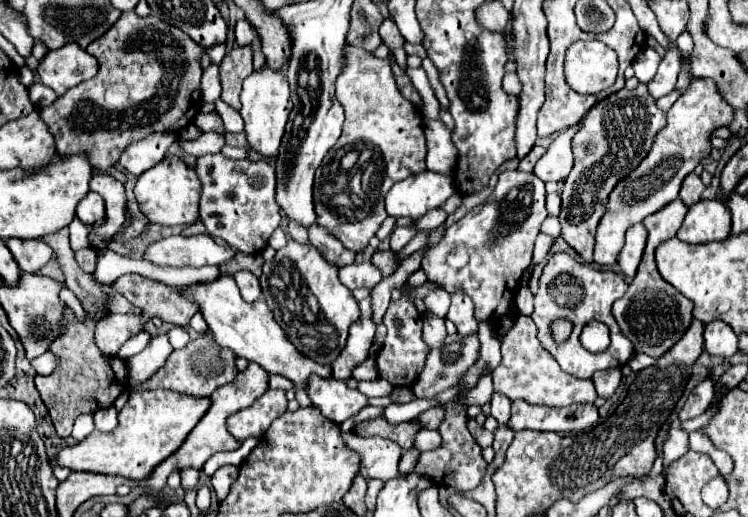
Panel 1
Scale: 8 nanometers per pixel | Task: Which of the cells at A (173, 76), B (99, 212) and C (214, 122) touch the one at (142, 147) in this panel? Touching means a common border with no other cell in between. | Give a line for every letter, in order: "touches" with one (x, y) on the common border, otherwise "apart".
A: touches (145, 138)
B: apart
C: apart

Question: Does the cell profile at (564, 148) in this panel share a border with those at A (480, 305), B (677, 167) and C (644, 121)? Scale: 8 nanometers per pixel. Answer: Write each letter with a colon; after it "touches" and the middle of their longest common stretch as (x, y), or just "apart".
A: touches (538, 176)
B: apart
C: touches (572, 150)

